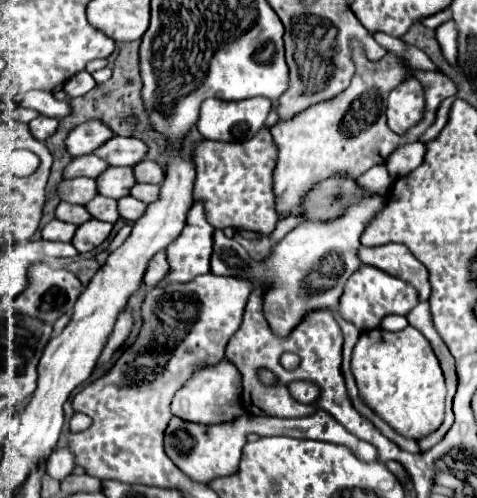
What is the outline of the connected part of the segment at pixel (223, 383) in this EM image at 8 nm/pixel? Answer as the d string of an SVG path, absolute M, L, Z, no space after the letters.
M222 360L216 366L206 366L198 370L174 396L172 400L172 414L176 418L184 418L186 422L200 422L200 424L220 424L232 422L244 414L240 406L240 392L242 392L242 376L238 374L236 366L230 360Z

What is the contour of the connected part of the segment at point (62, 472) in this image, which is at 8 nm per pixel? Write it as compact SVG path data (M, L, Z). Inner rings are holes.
M60 448L60 450L54 450L50 456L48 456L48 462L46 462L46 474L52 476L54 480L62 482L74 468L74 458L72 454L68 452L68 448Z

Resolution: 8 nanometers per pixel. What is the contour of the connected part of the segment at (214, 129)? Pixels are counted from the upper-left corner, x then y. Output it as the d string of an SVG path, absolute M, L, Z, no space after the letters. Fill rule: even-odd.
M208 98L202 102L196 126L206 140L248 140L264 126L270 108L268 98L248 98L240 102Z

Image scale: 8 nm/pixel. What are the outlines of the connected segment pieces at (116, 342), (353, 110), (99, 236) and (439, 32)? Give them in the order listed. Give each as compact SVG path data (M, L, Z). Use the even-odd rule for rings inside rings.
M124 308L124 312L118 316L118 320L116 320L116 326L114 326L114 330L112 330L112 334L110 334L110 340L108 340L108 344L106 344L106 348L104 348L104 352L102 352L102 356L100 356L100 364L102 362L106 362L106 360L110 360L112 358L112 354L124 344L124 340L128 338L128 334L130 334L130 328L132 328L132 318L130 318L130 310L128 308Z
M388 52L378 62L364 60L356 68L356 74L354 74L350 86L336 98L332 98L328 102L314 104L290 120L276 122L276 126L270 128L270 134L278 148L276 166L272 170L278 218L284 220L296 208L300 208L304 204L304 198L316 186L316 182L322 182L324 178L332 178L336 174L340 174L344 178L354 178L354 176L358 178L368 168L372 168L376 164L384 164L388 160L388 156L398 146L416 142L434 124L436 110L438 110L440 102L448 96L456 96L456 84L442 70L410 74L402 66L398 56ZM408 76L416 76L422 82L422 86L426 88L426 118L418 126L414 126L406 136L398 136L386 126L386 98ZM342 120L344 120L344 126L360 128L360 130L356 130L358 134L354 134L354 136L342 134L342 130L340 130Z
M92 218L90 222L84 222L82 226L78 226L72 244L80 254L84 254L98 248L110 236L110 232L112 232L112 224Z
M448 20L442 26L438 26L436 28L436 38L438 38L440 46L442 46L442 52L444 52L446 60L448 62L456 62L456 54L458 54L456 52L458 50L458 42L456 42L458 30L456 30L456 24L452 20Z

